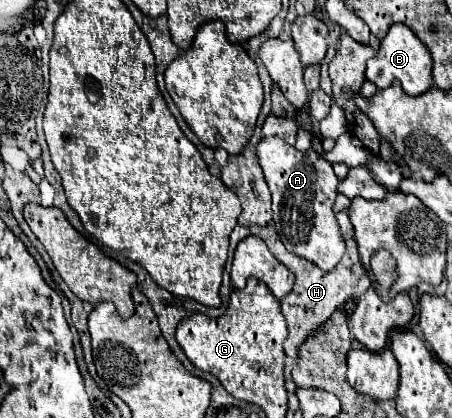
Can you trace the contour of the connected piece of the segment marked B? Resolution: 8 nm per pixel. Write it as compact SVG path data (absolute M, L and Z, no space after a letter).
M392 24L386 38L380 42L376 56L372 60L368 60L366 78L372 80L378 88L388 88L392 84L392 80L398 80L408 96L420 96L420 94L428 92L434 84L432 54L408 26Z

